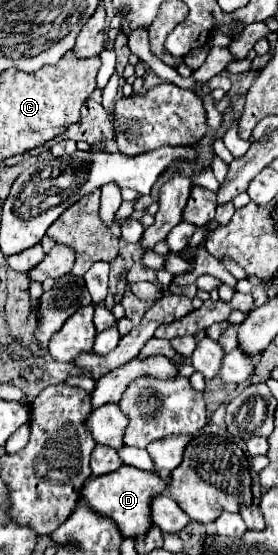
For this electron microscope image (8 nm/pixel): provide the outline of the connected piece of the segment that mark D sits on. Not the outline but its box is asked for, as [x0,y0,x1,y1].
[80,466,168,538]

